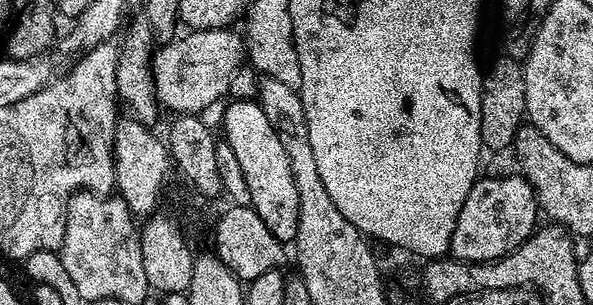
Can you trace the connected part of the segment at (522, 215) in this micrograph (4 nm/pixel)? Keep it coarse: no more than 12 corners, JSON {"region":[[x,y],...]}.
{"region":[[523,175],[477,178],[451,258],[493,263],[537,230]]}

